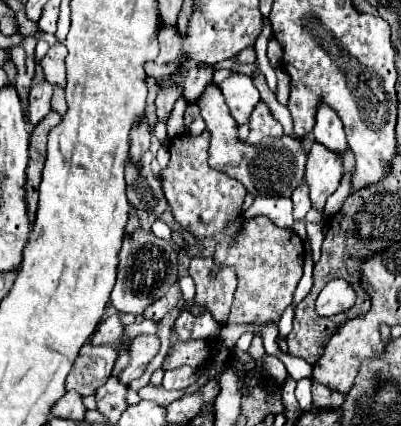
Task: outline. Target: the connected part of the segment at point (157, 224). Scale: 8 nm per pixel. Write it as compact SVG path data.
M157 219L152 225L152 231L157 237L167 240L177 252L180 252L180 248L171 240L171 230L163 221Z

